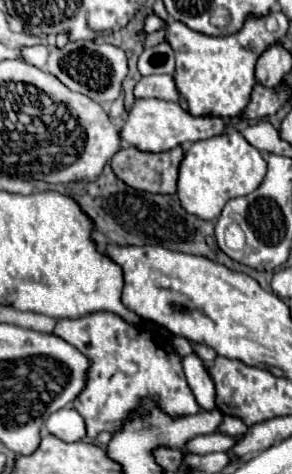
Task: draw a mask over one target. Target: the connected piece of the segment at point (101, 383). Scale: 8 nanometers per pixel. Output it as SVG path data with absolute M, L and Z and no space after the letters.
M95 312L79 320L59 320L53 332L91 360L87 386L73 400L75 410L85 418L89 438L97 438L101 432L119 432L127 420L133 420L145 400L153 400L171 418L201 412L185 380L181 356L167 338L141 332L141 328L127 324L111 312Z

